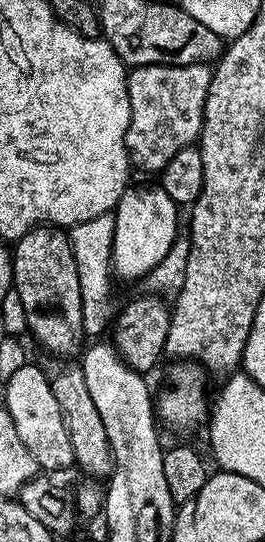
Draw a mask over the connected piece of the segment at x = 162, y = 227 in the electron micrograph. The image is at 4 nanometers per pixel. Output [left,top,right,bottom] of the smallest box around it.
[111,182,179,281]

